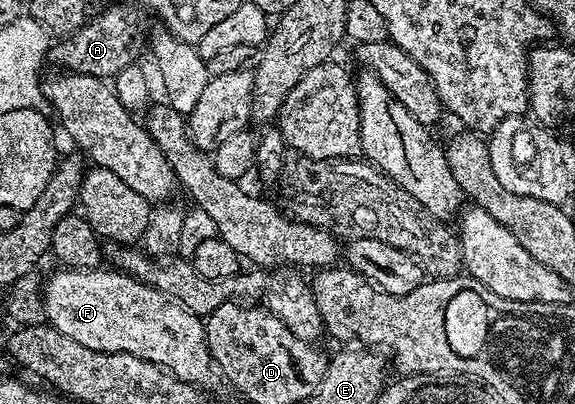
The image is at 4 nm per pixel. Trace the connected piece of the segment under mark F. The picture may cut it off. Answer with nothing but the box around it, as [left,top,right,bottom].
[44,268,215,387]

